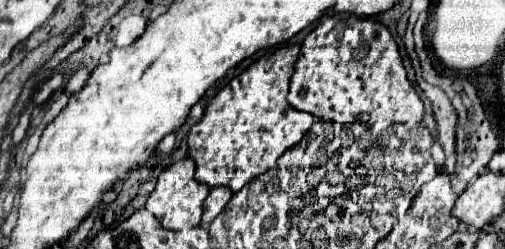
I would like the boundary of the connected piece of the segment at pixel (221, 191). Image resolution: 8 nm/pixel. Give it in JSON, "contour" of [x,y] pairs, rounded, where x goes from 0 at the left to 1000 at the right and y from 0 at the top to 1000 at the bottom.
{"contour":[[[436,747],[436,755],[420,755],[416,779],[412,779],[412,795],[404,803],[400,892],[420,892],[420,884],[444,843],[444,827],[455,811],[459,779],[463,779],[463,771],[459,771],[455,755],[444,755],[444,747]]]}

